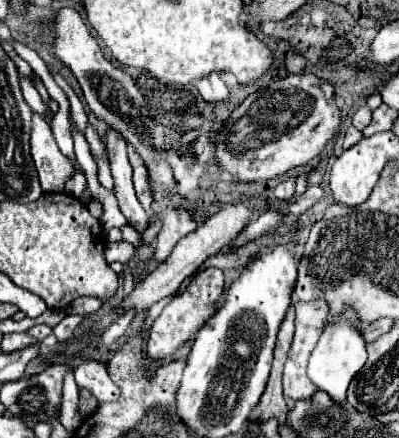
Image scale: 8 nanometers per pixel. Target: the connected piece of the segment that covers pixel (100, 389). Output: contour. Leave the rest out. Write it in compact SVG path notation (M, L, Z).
M84 361L74 369L78 387L88 389L98 401L116 401L120 397L118 387L108 377L108 371L102 363Z

